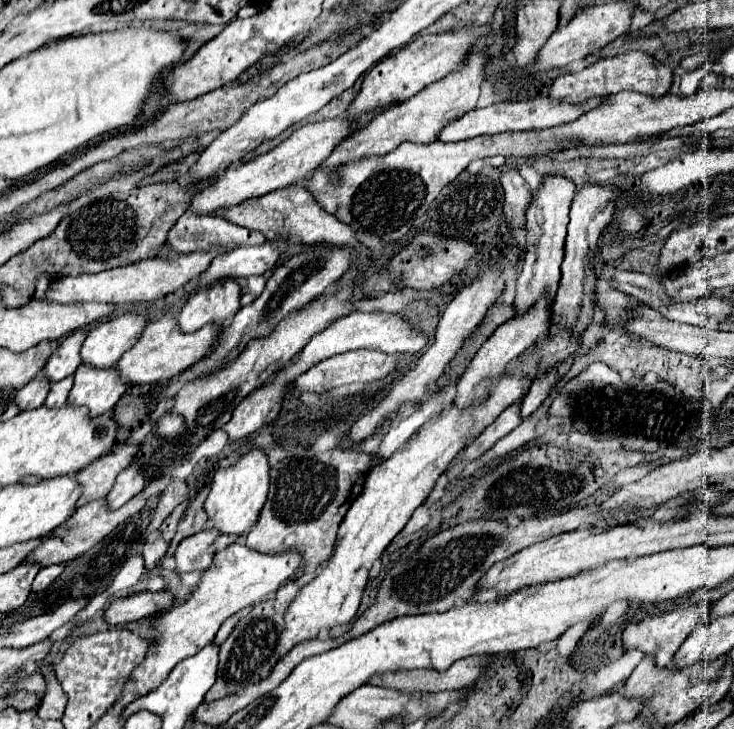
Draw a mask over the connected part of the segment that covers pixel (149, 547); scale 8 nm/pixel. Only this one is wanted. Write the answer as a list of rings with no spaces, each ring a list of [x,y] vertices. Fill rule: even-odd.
[[[159,535],[157,537],[157,541],[153,541],[153,543],[147,543],[145,547],[143,547],[143,557],[145,557],[145,571],[153,571],[155,567],[157,567],[157,563],[165,557],[165,553],[167,553],[167,541]]]

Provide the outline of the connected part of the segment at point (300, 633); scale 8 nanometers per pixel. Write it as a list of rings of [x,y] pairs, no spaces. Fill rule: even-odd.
[[[559,331],[555,337],[547,339],[547,343],[539,345],[535,353],[525,353],[523,359],[511,363],[507,371],[499,377],[499,381],[491,387],[487,401],[465,411],[451,407],[445,415],[435,417],[427,427],[423,427],[419,437],[411,441],[409,447],[375,465],[369,477],[365,479],[361,495],[353,501],[339,527],[339,539],[333,555],[325,563],[321,563],[313,573],[303,573],[299,579],[293,579],[283,585],[275,593],[275,597],[269,597],[267,601],[255,605],[233,627],[227,641],[219,647],[217,681],[205,693],[205,703],[229,697],[249,685],[263,681],[275,667],[275,661],[279,661],[283,653],[287,655],[297,643],[315,639],[323,629],[329,631],[337,625],[349,623],[359,609],[361,595],[367,585],[373,563],[381,557],[391,539],[401,533],[401,529],[411,519],[413,511],[427,499],[435,481],[455,459],[455,455],[471,439],[475,439],[481,429],[485,429],[485,425],[493,423],[493,419],[509,403],[513,403],[513,399],[519,399],[529,389],[537,373],[565,361],[571,353],[579,353],[579,349],[579,335]]]

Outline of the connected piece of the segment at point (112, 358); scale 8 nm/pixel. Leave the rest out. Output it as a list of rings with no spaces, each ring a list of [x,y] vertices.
[[[137,313],[119,315],[91,329],[81,347],[81,363],[97,369],[113,367],[119,357],[135,345],[145,329],[147,319]]]

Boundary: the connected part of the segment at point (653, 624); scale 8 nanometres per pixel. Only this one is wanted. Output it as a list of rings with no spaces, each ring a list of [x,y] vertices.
[[[693,605],[693,607],[683,607],[683,609],[673,609],[669,613],[663,613],[659,617],[649,617],[643,619],[641,623],[631,623],[625,631],[623,631],[623,649],[631,651],[637,649],[645,655],[653,655],[655,665],[657,667],[667,667],[673,659],[673,655],[677,653],[677,649],[681,647],[681,643],[685,641],[685,637],[701,623],[707,621],[705,615],[709,615],[709,605]]]

